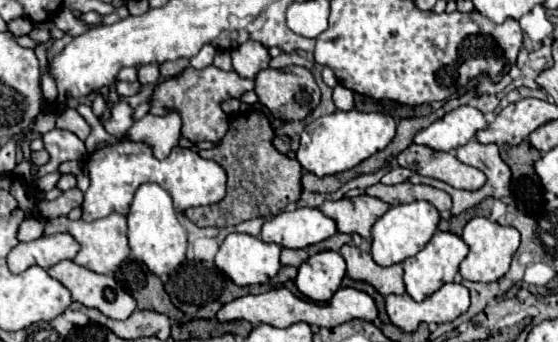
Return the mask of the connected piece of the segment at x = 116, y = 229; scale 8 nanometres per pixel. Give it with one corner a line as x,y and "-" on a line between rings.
112,213
108,217
102,217
102,219
96,219
96,221
70,221
68,217
56,217
56,219
50,219
46,221
46,229
44,229
44,235
50,237
50,235
56,235
56,233
68,233
72,235
78,243
80,243
80,251
78,255
74,257
74,261
94,273
114,273
120,263
130,255
130,249
126,247
128,245
128,227
126,227
126,217
124,215
118,215
118,213

